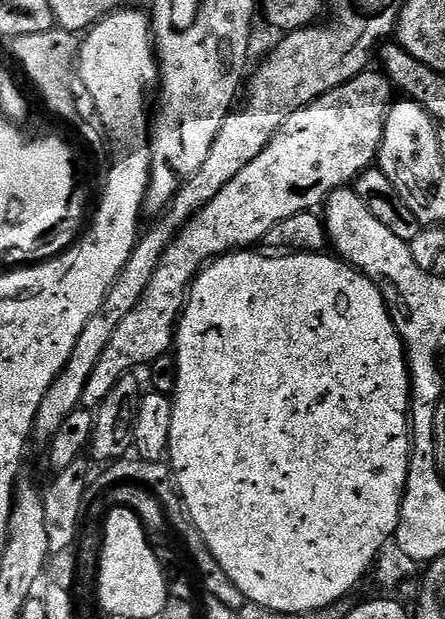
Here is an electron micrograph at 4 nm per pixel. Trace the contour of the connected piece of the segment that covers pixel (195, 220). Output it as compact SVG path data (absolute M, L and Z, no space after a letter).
M368 68L345 85L333 88L305 108L293 112L293 116L289 116L289 120L281 124L279 133L271 137L270 144L261 152L261 156L245 164L245 168L241 168L241 172L237 172L237 176L233 176L233 180L229 180L229 184L225 184L225 188L221 188L221 192L217 192L217 196L213 196L213 200L209 200L205 208L196 212L169 243L167 251L157 264L157 272L153 272L153 280L149 280L149 288L145 288L137 308L133 308L133 312L129 312L129 316L125 316L121 324L117 324L113 340L105 344L105 352L101 352L97 368L93 368L93 374L85 384L82 409L98 411L105 396L113 392L117 380L138 371L138 366L150 367L159 357L172 349L175 328L183 313L191 284L207 263L214 262L225 254L254 247L256 245L254 242L262 243L268 232L277 224L281 224L281 220L289 220L289 216L297 216L306 210L314 211L322 207L334 190L350 187L360 174L372 169L379 156L387 111L392 101L393 87L390 78L378 69Z

